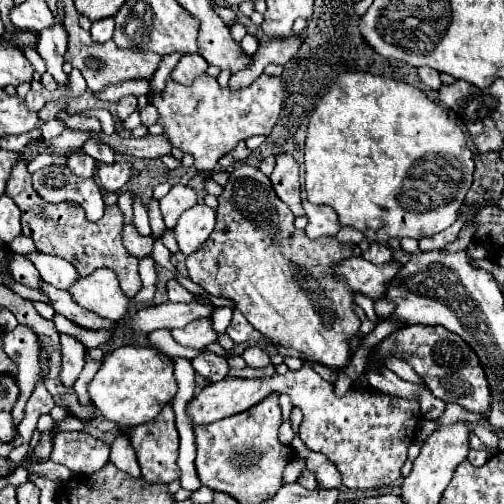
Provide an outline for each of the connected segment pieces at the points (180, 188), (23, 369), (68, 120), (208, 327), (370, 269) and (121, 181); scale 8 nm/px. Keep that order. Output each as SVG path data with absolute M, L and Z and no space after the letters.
M174 185L166 197L160 199L160 211L164 217L164 223L168 229L172 229L178 221L178 217L196 205L196 193L194 189L186 185Z
M16 325L14 331L4 335L4 351L18 365L18 381L16 383L20 387L20 397L18 397L14 413L12 413L14 423L18 425L24 417L26 401L40 375L40 363L38 363L40 347L38 347L38 339L36 339L34 331L28 325Z
M66 111L58 113L58 117L64 117L64 125L66 127L74 127L74 129L82 129L82 131L102 131L102 125L96 117L88 117L88 115L68 115Z
M196 319L182 329L172 329L172 337L176 343L184 347L204 349L206 345L216 341L216 331L212 329L212 319Z
M350 257L336 265L336 275L346 279L354 293L364 293L372 299L378 299L386 293L386 287L400 271L398 261L390 261L384 265L372 265L362 257Z
M130 161L112 163L112 165L100 163L100 169L98 169L100 183L108 193L110 191L120 191L128 183L130 175L132 175L132 163Z

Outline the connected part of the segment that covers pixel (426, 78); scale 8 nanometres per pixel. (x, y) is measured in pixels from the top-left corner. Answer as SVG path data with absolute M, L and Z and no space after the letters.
M420 67L420 69L418 69L418 75L420 75L422 83L426 83L430 89L440 89L440 87L442 87L440 75L438 75L434 69L430 69L430 67Z

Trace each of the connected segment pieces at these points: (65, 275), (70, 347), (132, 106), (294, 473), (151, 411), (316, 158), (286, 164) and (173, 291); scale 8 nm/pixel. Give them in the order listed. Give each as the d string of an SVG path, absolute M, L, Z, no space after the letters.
M34 251L34 253L28 253L26 255L34 267L38 269L40 277L52 285L52 287L58 287L58 289L68 289L76 279L76 269L66 261L66 259L60 259L60 257L52 257L52 255L44 255L40 251Z
M60 333L60 345L62 345L62 371L60 379L66 387L72 387L78 379L82 367L84 367L84 353L86 347L72 335Z
M128 95L128 97L124 97L124 99L120 99L118 101L118 109L116 109L116 115L118 115L118 119L128 119L134 111L138 111L138 103L136 103L136 97L134 95Z
M294 459L294 461L290 461L290 463L286 465L286 469L284 469L282 481L284 481L284 483L292 483L292 481L296 481L298 475L300 475L300 471L302 471L304 467L306 467L306 463L304 463L302 459Z
M118 347L104 357L102 367L88 383L88 395L106 419L118 425L138 427L142 423L152 421L162 411L162 407L170 403L176 395L174 363L168 355L160 353L154 347Z
M342 73L336 77L336 81L332 83L330 91L320 99L320 103L316 105L310 121L308 121L308 133L306 133L306 149L304 149L304 167L306 167L306 181L304 181L304 189L308 195L308 201L314 205L330 205L336 209L338 217L340 217L340 225L342 227L354 227L358 231L362 231L366 235L368 241L372 243L386 243L388 239L396 237L396 239L404 239L404 237L412 237L412 239L422 239L422 237L432 237L440 231L444 231L446 227L450 227L456 219L458 219L458 211L464 203L464 197L472 185L472 173L474 173L474 161L472 161L472 151L466 147L464 143L464 133L462 129L448 117L448 111L440 105L436 105L434 101L430 101L418 87L408 85L404 81L396 81L396 79L388 79L388 77L380 77L380 75L372 75L372 73Z
M278 155L276 167L270 175L274 193L292 209L296 217L304 215L304 209L300 205L300 181L298 181L298 163L292 159L292 155Z
M172 279L172 281L168 283L168 297L170 297L170 301L174 301L174 303L190 303L190 301L194 299L194 295L192 295L190 291L186 291L176 279Z

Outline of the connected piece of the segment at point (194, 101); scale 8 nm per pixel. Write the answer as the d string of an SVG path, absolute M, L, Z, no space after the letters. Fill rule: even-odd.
M206 73L192 85L168 79L164 91L154 93L150 103L158 109L158 123L164 127L170 145L192 155L194 167L200 175L210 175L218 159L230 153L242 139L252 135L270 135L282 105L282 77L262 73L256 81L238 91L220 87L218 81ZM206 91L212 91L208 99Z

